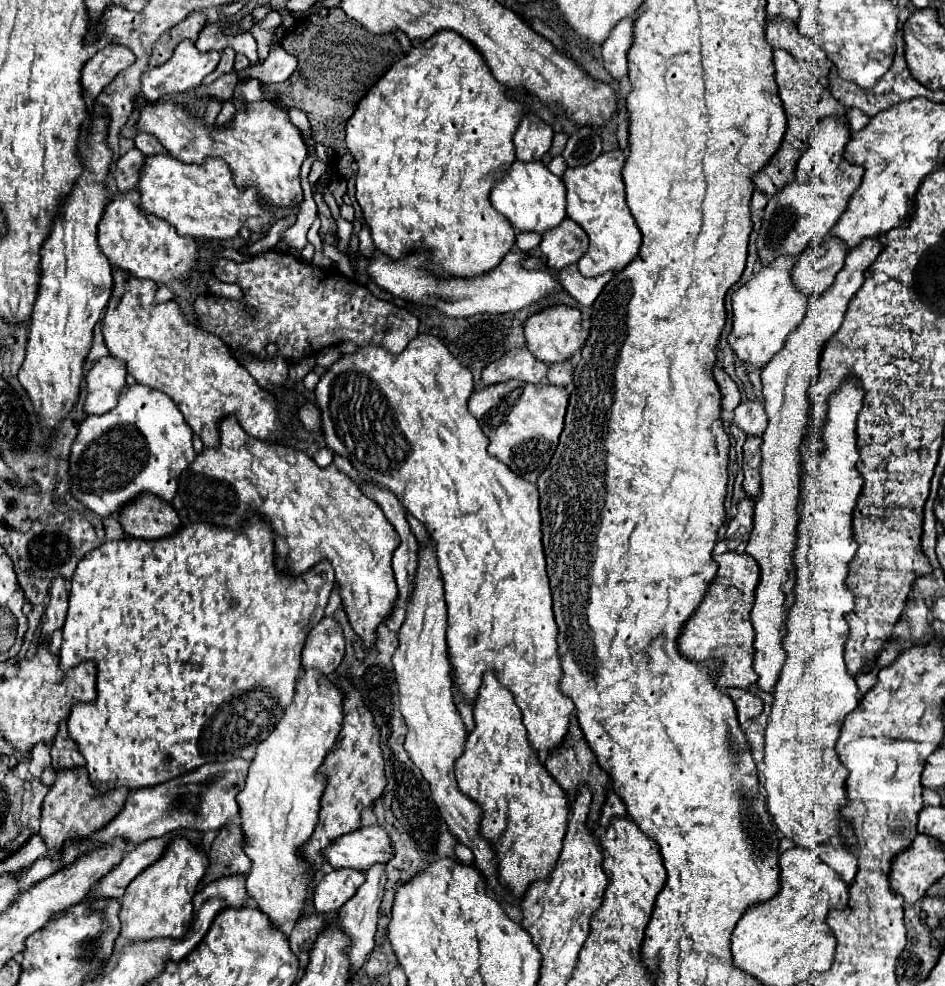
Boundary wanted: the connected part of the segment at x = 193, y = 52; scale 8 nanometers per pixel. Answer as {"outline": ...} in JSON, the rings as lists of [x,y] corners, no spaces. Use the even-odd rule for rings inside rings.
{"outline":[[[183,40],[183,42],[175,48],[173,56],[171,56],[165,64],[143,72],[143,76],[141,76],[141,94],[143,94],[143,98],[145,98],[147,102],[157,102],[157,100],[163,98],[163,96],[187,92],[187,90],[199,86],[201,80],[217,68],[219,58],[221,58],[221,52],[215,52],[215,50],[211,50],[211,52],[199,52],[193,42]]]}

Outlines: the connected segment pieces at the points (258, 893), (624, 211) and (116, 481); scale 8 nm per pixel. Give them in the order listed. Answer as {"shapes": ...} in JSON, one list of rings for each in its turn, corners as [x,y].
{"shapes":[[[[325,616],[323,620],[319,620],[311,628],[311,632],[307,634],[305,646],[303,646],[303,668],[317,668],[317,670],[303,670],[301,672],[291,704],[285,708],[283,718],[275,724],[271,734],[257,746],[257,754],[251,760],[245,788],[237,796],[237,804],[241,808],[239,810],[241,812],[241,828],[247,838],[245,854],[253,862],[251,872],[247,874],[247,892],[259,904],[259,908],[271,916],[271,922],[277,928],[281,928],[281,924],[287,920],[293,920],[293,922],[299,920],[305,898],[307,898],[307,888],[315,878],[313,872],[309,870],[305,858],[299,856],[299,844],[305,844],[317,826],[319,800],[321,800],[321,794],[327,784],[325,776],[319,774],[317,770],[323,764],[331,746],[335,744],[337,734],[341,730],[341,722],[343,722],[343,694],[329,680],[329,676],[323,676],[323,674],[335,672],[335,668],[343,660],[343,654],[345,654],[343,630],[335,618]]],[[[623,150],[603,152],[597,160],[569,168],[565,172],[567,186],[567,216],[577,222],[589,236],[589,250],[577,262],[583,276],[599,276],[605,272],[619,272],[627,266],[641,248],[641,232],[625,202],[625,184],[621,178],[621,168],[625,164]]],[[[143,384],[123,386],[119,402],[113,410],[101,416],[87,416],[79,426],[79,434],[69,454],[69,492],[101,518],[117,514],[123,506],[127,506],[143,492],[151,492],[161,500],[171,502],[177,494],[177,482],[181,472],[193,460],[193,432],[189,424],[183,420],[181,412],[175,408],[173,400],[163,396],[163,392],[147,388]]]]}

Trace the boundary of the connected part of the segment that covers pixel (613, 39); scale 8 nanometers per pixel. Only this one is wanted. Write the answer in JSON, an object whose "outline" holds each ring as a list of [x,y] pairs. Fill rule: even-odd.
{"outline":[[[635,16],[619,22],[613,28],[611,36],[601,46],[603,66],[615,80],[621,80],[623,76],[627,76],[627,50],[633,44],[633,22],[635,22]]]}

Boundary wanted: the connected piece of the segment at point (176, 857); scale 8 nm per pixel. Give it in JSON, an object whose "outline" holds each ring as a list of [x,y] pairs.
{"outline":[[[175,838],[161,860],[143,870],[125,890],[121,898],[121,938],[129,942],[153,940],[153,938],[181,938],[193,918],[193,896],[199,880],[207,870],[205,852],[189,840]]]}

